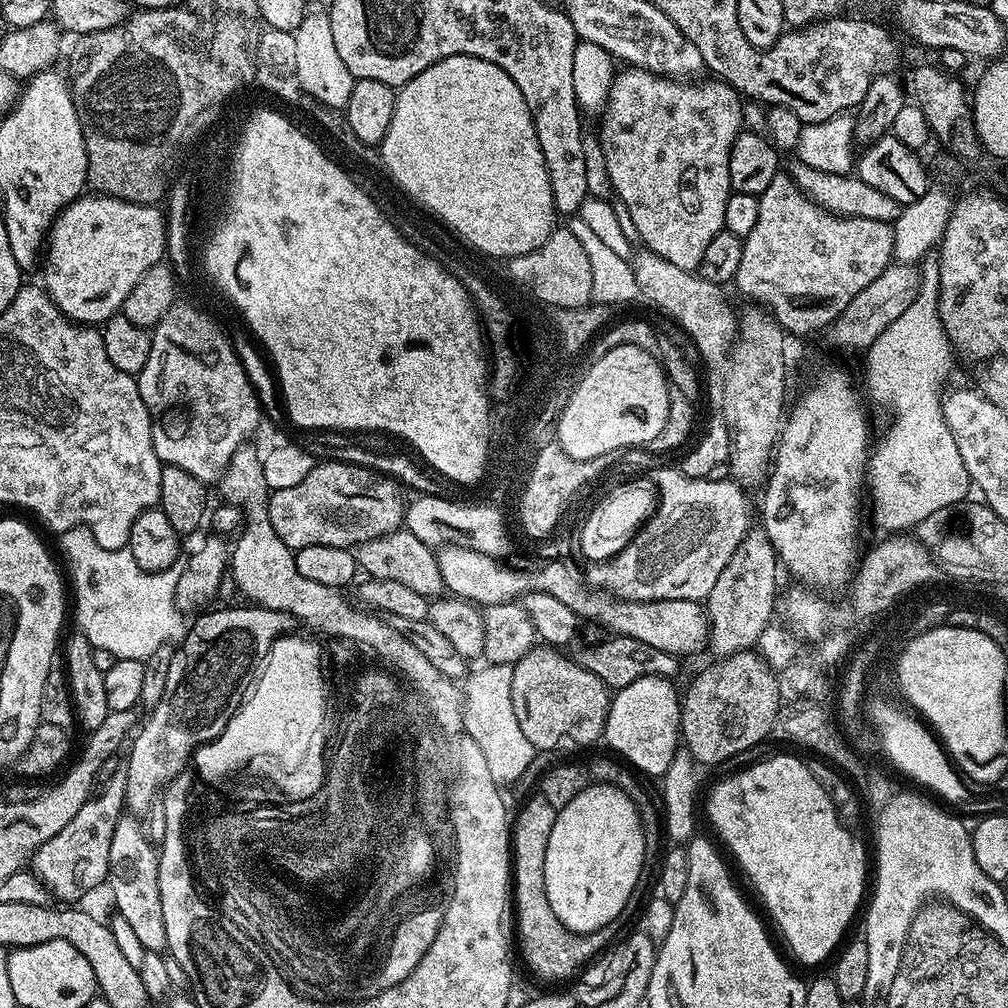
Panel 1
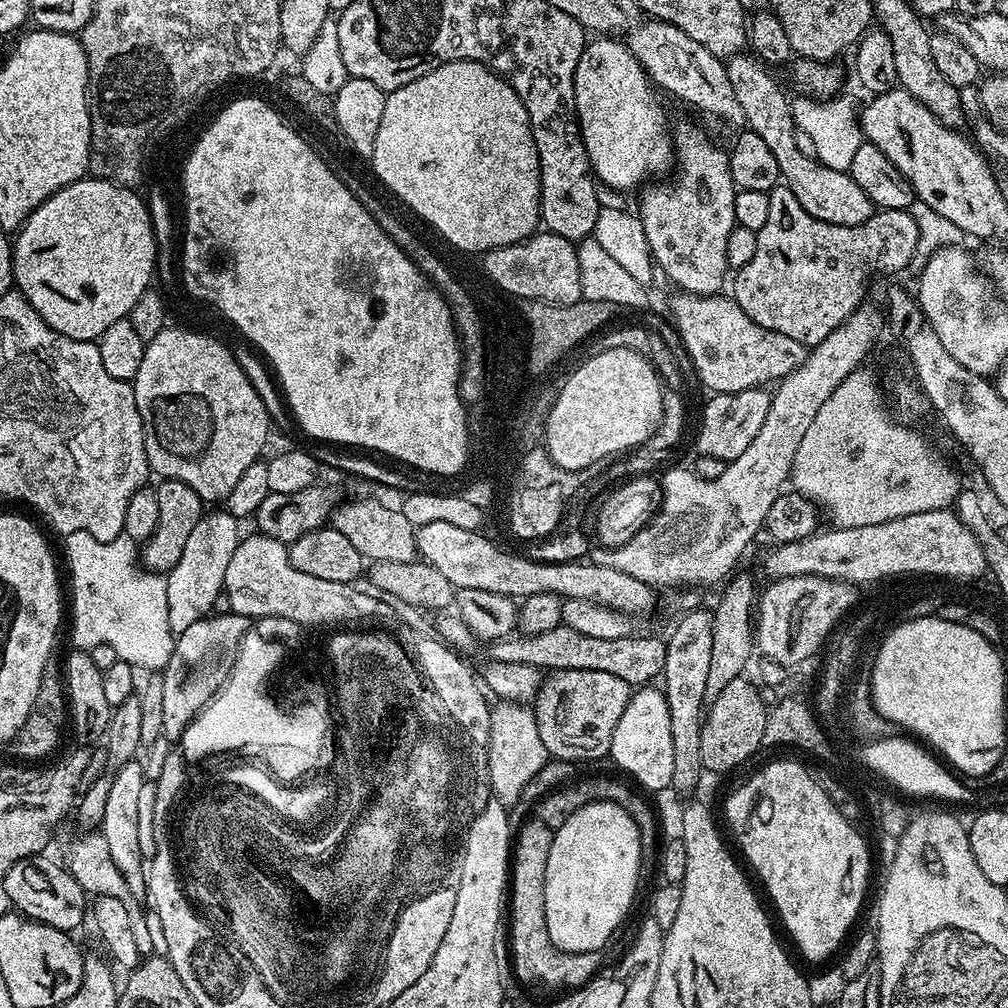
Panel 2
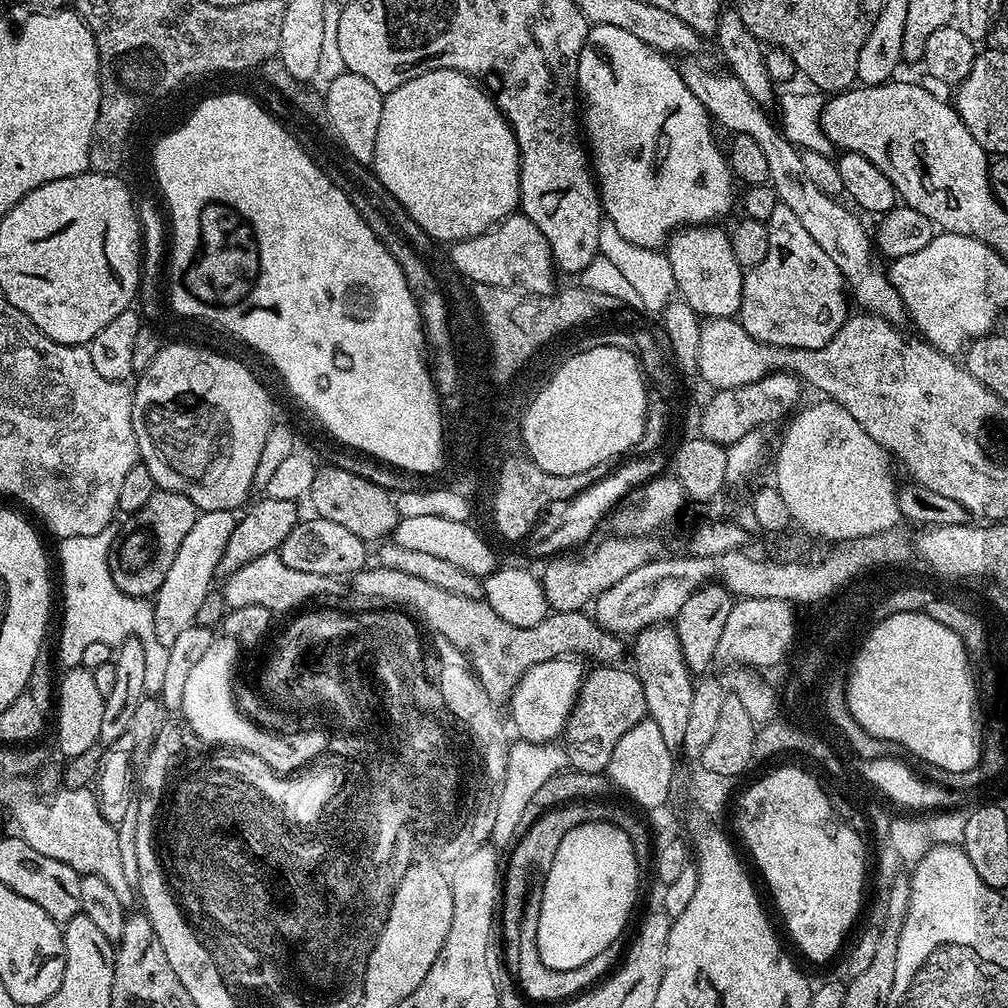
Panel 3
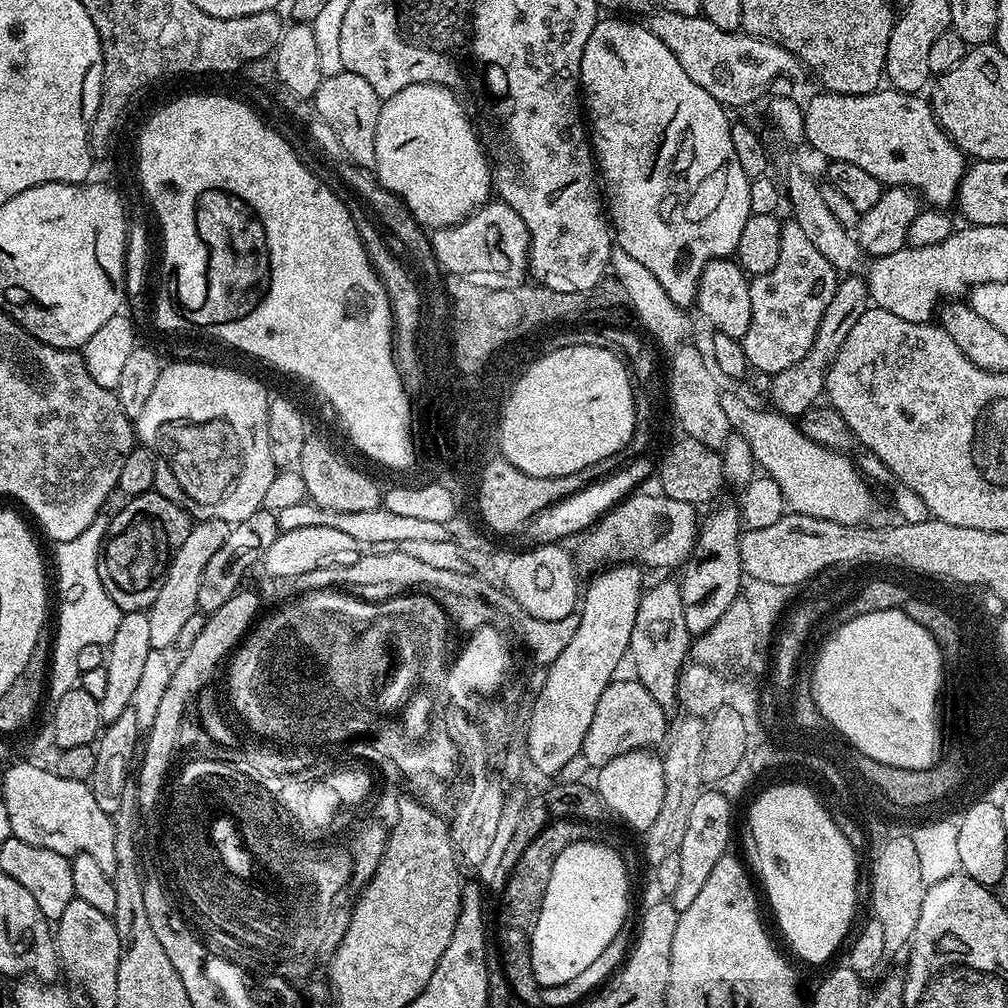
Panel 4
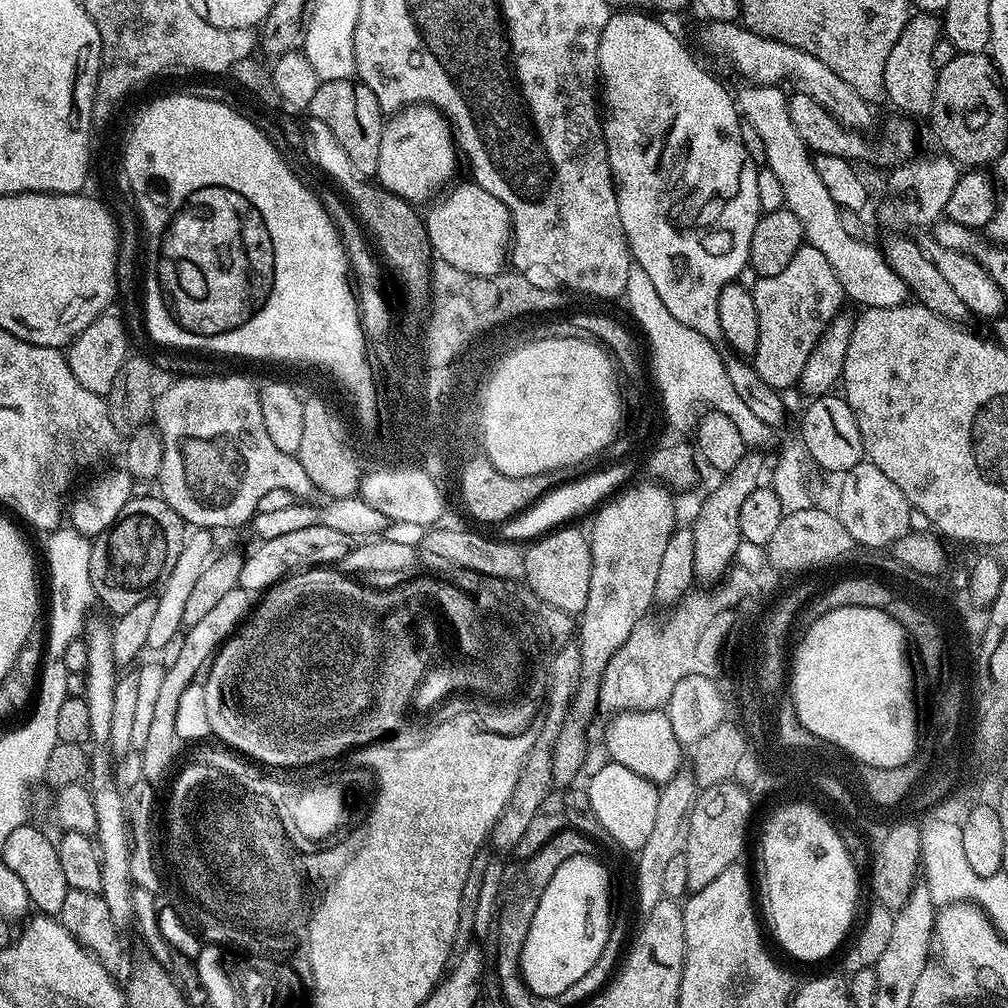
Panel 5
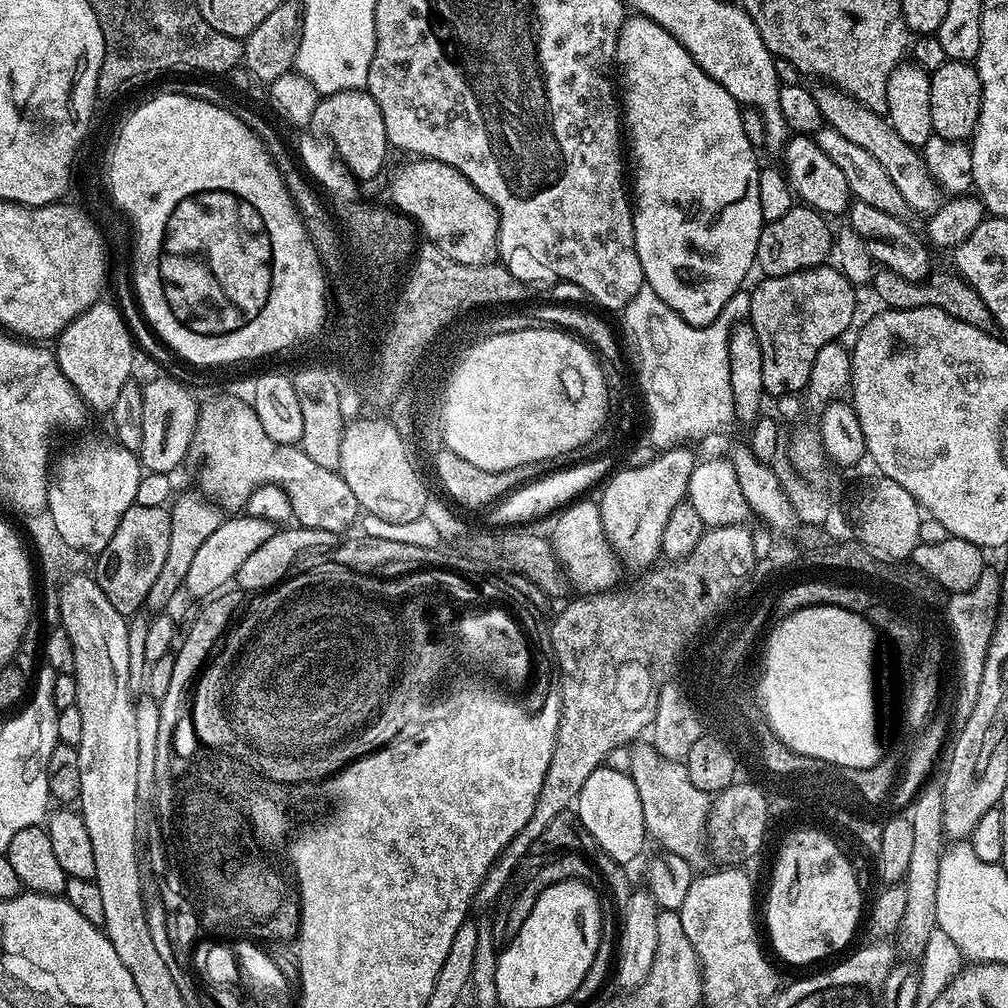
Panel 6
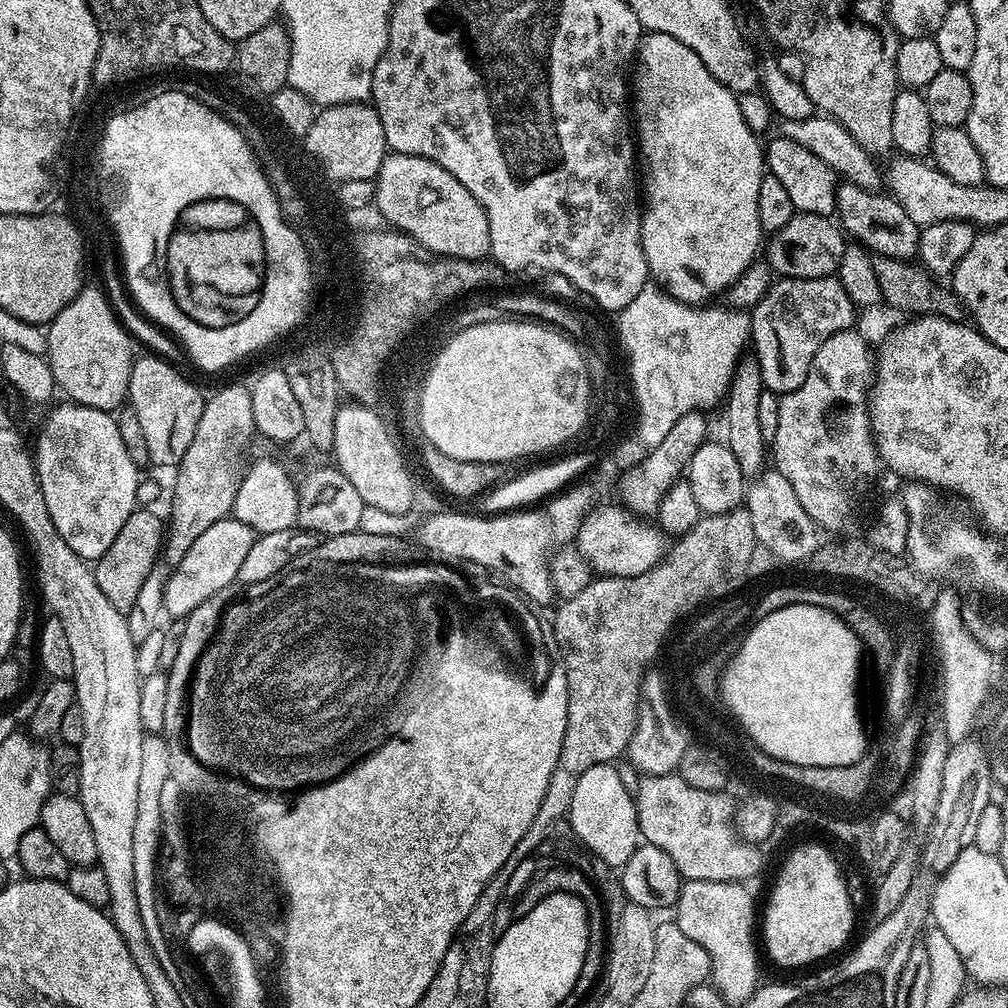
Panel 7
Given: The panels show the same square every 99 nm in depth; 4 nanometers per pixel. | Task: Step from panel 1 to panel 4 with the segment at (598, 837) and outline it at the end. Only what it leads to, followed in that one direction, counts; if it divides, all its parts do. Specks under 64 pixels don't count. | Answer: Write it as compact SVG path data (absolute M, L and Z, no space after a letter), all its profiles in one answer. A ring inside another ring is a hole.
M595 838L574 842L558 854L554 871L550 874L544 896L538 905L534 923L530 928L530 951L534 978L540 988L558 986L570 982L586 970L586 966L602 954L606 946L614 941L619 928L629 919L628 914L628 872L624 860L608 844L599 844Z

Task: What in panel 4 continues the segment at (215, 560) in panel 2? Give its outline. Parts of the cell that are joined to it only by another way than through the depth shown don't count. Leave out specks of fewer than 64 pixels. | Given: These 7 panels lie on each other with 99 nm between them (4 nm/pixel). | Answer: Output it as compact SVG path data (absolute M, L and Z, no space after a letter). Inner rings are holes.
M208 519L193 523L190 534L179 546L168 568L166 582L157 598L147 609L150 618L149 635L153 651L167 651L182 634L186 624L193 614L197 613L198 585L202 571L207 562L214 556L215 551L226 542L231 525L221 519Z

